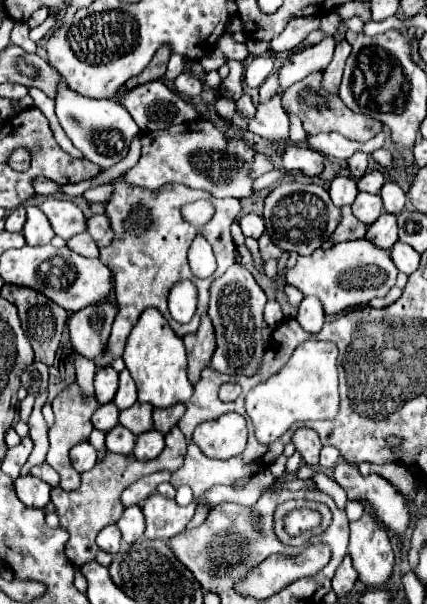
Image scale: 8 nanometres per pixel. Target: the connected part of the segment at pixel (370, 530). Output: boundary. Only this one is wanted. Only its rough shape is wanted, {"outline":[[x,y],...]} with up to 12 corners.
{"outline":[[366,509],[350,523],[348,553],[366,587],[394,567],[388,533]]}

